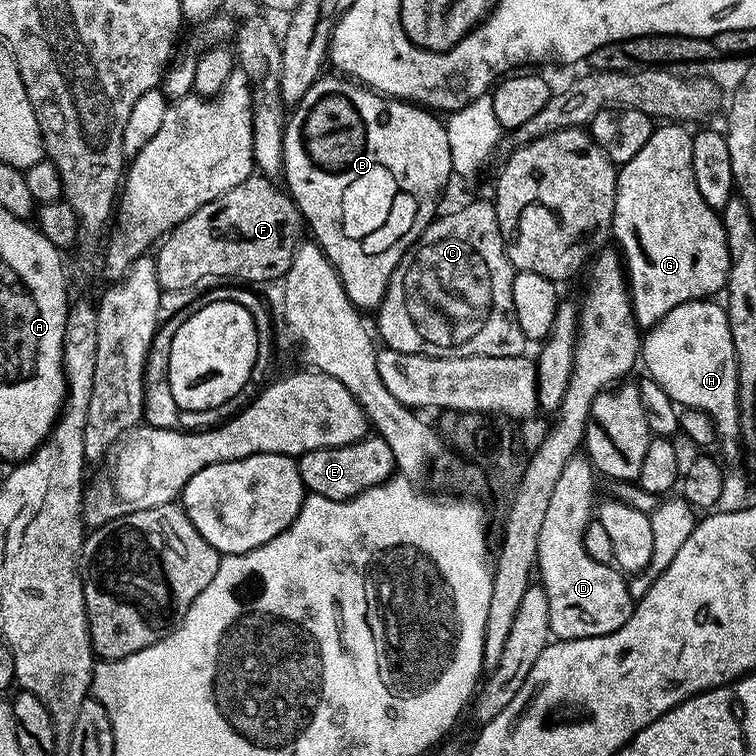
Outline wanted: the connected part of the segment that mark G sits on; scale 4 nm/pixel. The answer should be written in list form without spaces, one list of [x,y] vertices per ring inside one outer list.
[[[664,122],[659,126],[653,127],[650,138],[646,141],[646,146],[630,158],[630,162],[619,165],[616,173],[616,201],[614,202],[614,218],[612,219],[611,235],[616,236],[615,247],[618,249],[623,261],[624,271],[628,274],[628,290],[632,294],[632,309],[634,318],[641,329],[647,330],[652,328],[674,306],[682,306],[682,302],[691,300],[703,300],[705,298],[715,297],[715,292],[723,293],[728,283],[728,271],[730,270],[730,250],[726,246],[726,230],[722,226],[717,209],[706,206],[702,202],[702,194],[698,194],[698,185],[694,182],[694,166],[692,165],[692,138],[693,133],[687,132],[685,125],[680,122]]]

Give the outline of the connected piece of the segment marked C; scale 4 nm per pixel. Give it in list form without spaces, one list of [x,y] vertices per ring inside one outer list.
[[[476,200],[461,212],[452,212],[449,216],[437,215],[398,262],[375,313],[383,347],[438,358],[510,358],[525,355],[526,337],[522,334],[522,326],[518,326],[514,310],[513,275],[512,263],[504,252],[495,203]]]

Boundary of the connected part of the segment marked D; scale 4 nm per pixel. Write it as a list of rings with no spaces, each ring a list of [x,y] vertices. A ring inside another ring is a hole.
[[[577,454],[570,458],[570,462],[566,462],[566,466],[562,466],[562,475],[558,477],[558,483],[554,485],[554,490],[550,494],[550,502],[546,506],[546,515],[542,518],[542,526],[538,530],[538,554],[536,555],[536,572],[538,573],[538,583],[546,590],[546,599],[550,601],[550,630],[556,640],[581,640],[582,638],[594,638],[595,636],[605,636],[614,630],[618,630],[622,626],[626,626],[626,622],[632,617],[632,609],[634,607],[634,592],[627,584],[625,573],[612,564],[603,564],[602,562],[594,562],[594,558],[590,558],[590,554],[586,554],[586,546],[584,545],[584,535],[586,534],[586,526],[593,523],[594,520],[594,504],[592,508],[592,499],[596,496],[596,480],[598,481],[598,473],[592,466],[591,460],[587,455]]]

